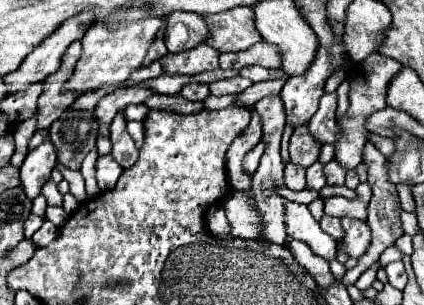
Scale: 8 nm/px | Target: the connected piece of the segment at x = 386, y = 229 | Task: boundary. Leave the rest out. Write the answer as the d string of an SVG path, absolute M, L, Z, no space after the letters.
M367 141L367 145L365 145L365 151L363 151L363 161L369 165L369 179L367 179L367 183L369 183L369 187L373 189L373 197L371 197L371 201L369 201L369 207L367 207L367 223L369 223L369 227L371 227L371 233L373 233L373 241L371 241L371 247L367 249L367 255L363 255L361 259L359 259L359 265L355 267L355 269L349 269L345 275L343 275L343 279L339 281L339 283L343 283L345 287L349 287L349 285L355 285L355 281L359 279L359 275L363 273L363 271L367 271L375 261L377 261L377 255L379 253L383 253L397 237L401 237L403 235L403 227L401 227L401 219L399 219L399 215L401 215L401 203L399 203L399 197L397 197L397 189L395 189L395 185L389 181L389 161L381 155L381 151L371 143L371 141Z

